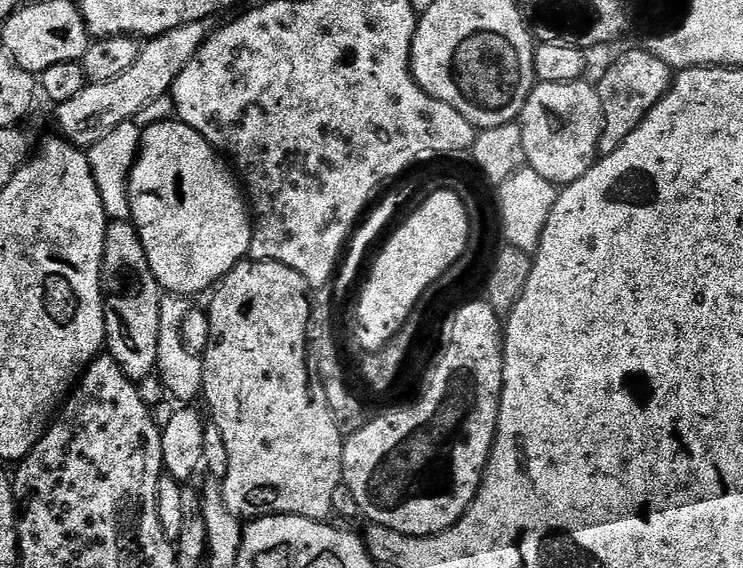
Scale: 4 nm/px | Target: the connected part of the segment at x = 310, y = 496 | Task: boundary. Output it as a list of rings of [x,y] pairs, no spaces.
[[[245,258],[234,266],[234,270],[226,273],[220,283],[216,284],[211,296],[212,305],[208,308],[208,345],[205,346],[204,352],[202,351],[204,362],[202,400],[208,403],[208,408],[212,411],[211,423],[218,430],[222,430],[222,442],[226,442],[228,465],[220,485],[226,510],[241,522],[259,520],[262,516],[301,516],[317,522],[327,521],[328,515],[332,512],[332,503],[336,500],[336,491],[342,488],[344,478],[342,454],[344,453],[345,437],[340,436],[339,426],[341,427],[341,425],[329,406],[324,389],[319,386],[312,389],[308,385],[308,372],[310,376],[308,323],[312,313],[312,300],[306,278],[302,278],[302,274],[298,274],[298,270],[290,270],[290,266],[282,266],[273,260]]]

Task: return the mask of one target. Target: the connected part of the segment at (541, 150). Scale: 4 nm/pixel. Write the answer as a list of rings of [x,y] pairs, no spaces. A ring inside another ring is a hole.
[[[587,79],[574,82],[554,82],[553,84],[537,83],[528,95],[526,106],[520,112],[519,126],[522,132],[522,146],[525,147],[527,167],[557,186],[567,186],[578,182],[582,174],[586,174],[596,163],[600,151],[600,135],[604,129],[602,102],[598,98],[596,88],[588,85]]]

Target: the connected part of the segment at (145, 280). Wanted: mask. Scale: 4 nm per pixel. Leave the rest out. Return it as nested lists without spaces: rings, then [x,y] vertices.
[[[111,221],[103,243],[100,291],[104,293],[107,351],[122,366],[122,374],[142,381],[156,372],[158,358],[158,310],[162,289],[150,270],[141,238],[131,221]]]

